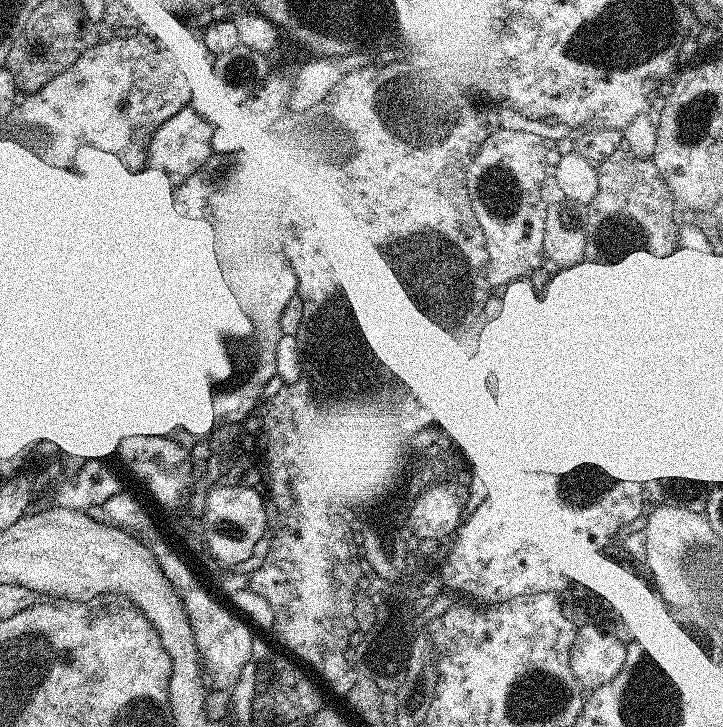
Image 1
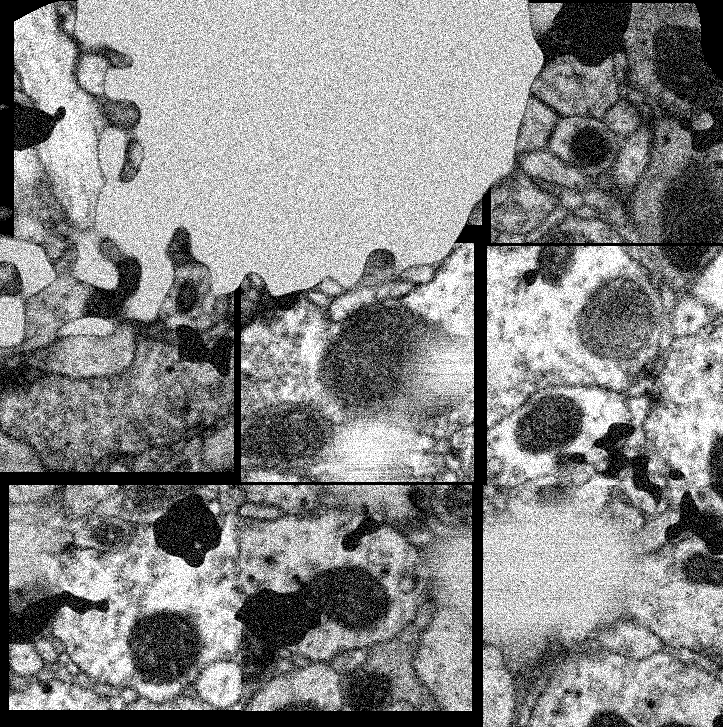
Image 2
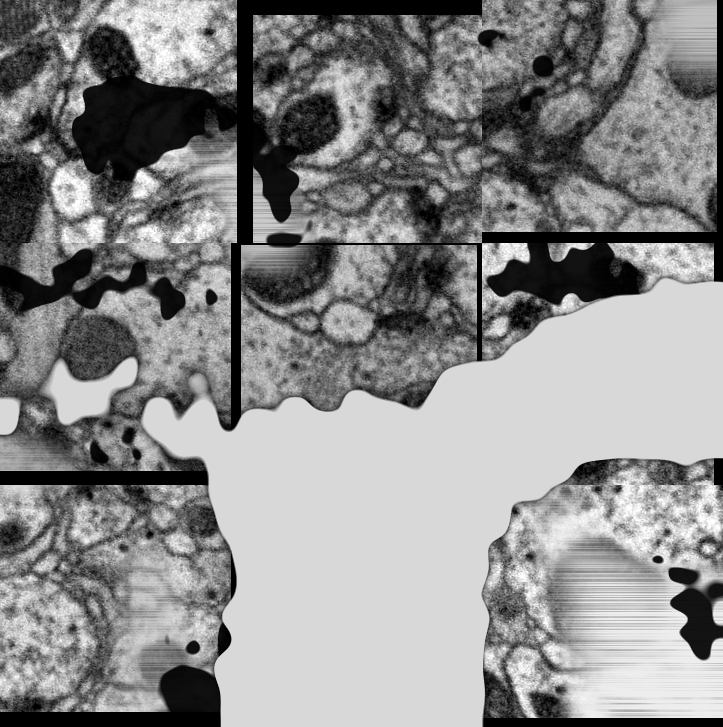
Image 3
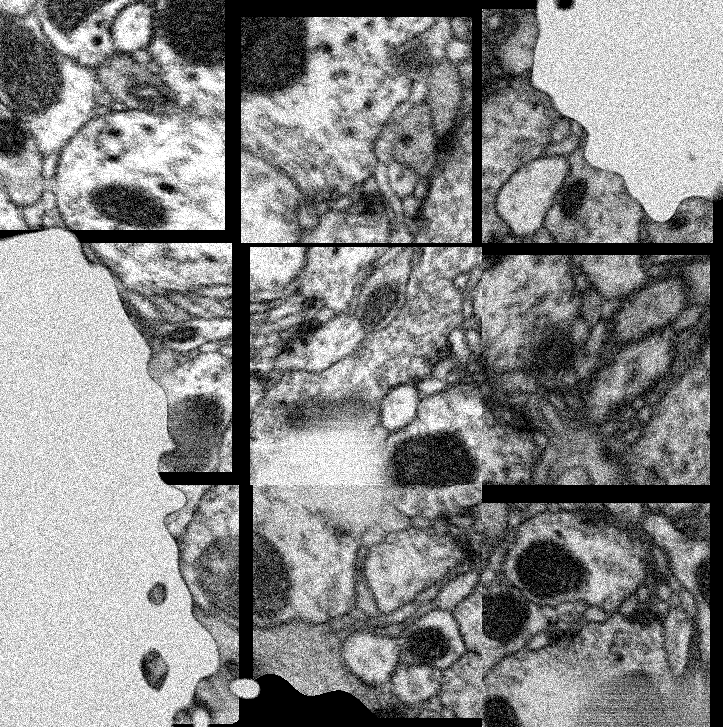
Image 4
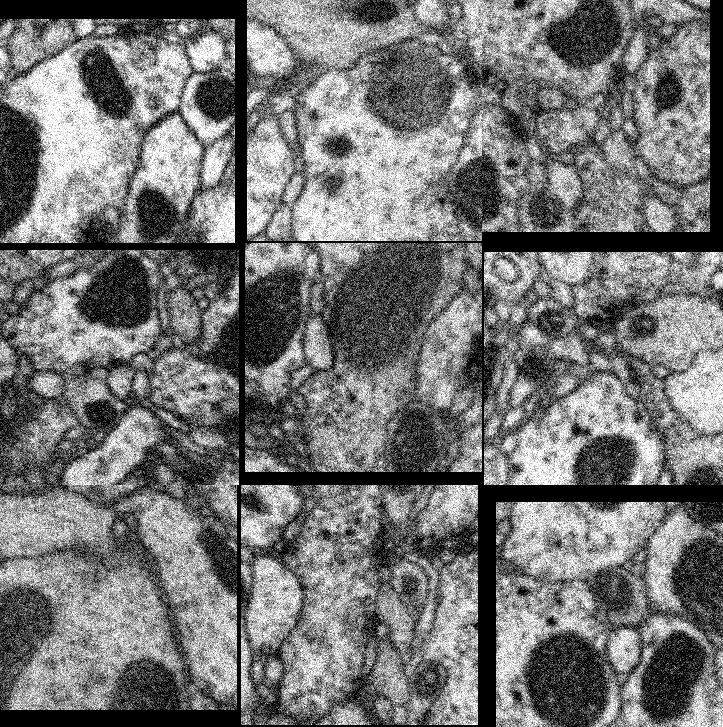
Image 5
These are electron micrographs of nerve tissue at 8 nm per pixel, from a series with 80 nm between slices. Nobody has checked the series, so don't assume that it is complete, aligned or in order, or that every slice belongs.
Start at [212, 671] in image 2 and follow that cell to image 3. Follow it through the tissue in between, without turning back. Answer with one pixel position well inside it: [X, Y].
[561, 655]

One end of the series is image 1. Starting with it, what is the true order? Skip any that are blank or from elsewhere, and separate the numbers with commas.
1, 2, 5, 4, 3

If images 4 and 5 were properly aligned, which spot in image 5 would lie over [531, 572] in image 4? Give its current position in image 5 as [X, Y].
[140, 279]

